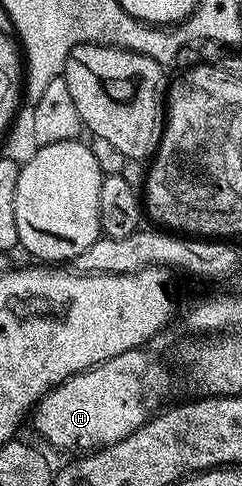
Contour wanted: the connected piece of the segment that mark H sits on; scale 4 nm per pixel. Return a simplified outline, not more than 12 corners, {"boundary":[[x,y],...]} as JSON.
{"boundary":[[146,349],[51,387],[43,441],[89,453],[143,427],[170,387]]}

